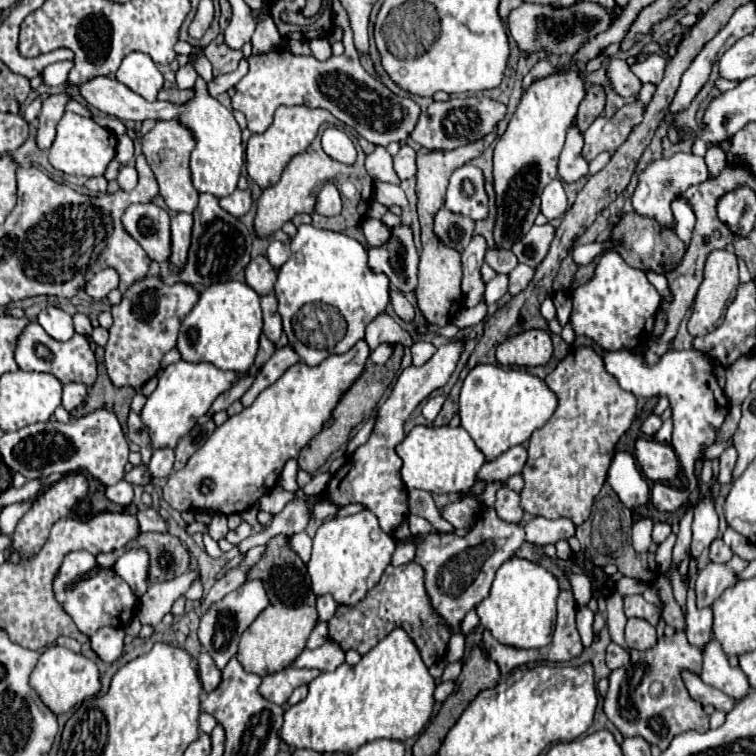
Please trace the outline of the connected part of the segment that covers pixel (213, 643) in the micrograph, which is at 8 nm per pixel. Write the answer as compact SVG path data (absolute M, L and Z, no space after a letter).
M250 579L242 587L238 587L234 593L228 593L226 597L222 597L222 601L216 601L214 605L210 605L210 609L200 617L200 627L198 627L200 643L212 655L218 669L222 669L228 663L228 659L236 655L240 635L254 623L254 619L268 605L270 605L270 601L268 601L264 583L258 579Z

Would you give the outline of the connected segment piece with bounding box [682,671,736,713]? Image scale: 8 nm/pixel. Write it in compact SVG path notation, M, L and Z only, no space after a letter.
M684 671L682 677L686 681L686 687L688 687L692 699L700 701L702 705L714 705L716 709L726 711L726 713L736 705L736 701L732 697L726 697L726 693L722 693L722 691L710 687L710 685L706 685L698 675L694 675L690 671Z

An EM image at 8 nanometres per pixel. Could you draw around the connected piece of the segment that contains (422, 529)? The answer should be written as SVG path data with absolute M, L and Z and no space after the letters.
M410 515L408 523L410 523L410 531L412 533L432 533L434 531L434 527L426 519L422 519L418 515Z

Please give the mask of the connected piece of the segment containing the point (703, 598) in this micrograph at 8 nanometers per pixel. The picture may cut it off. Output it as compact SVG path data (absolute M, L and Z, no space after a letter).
M732 557L728 563L712 563L706 565L696 579L696 603L698 607L712 605L724 589L738 583L738 573L744 571L748 561L740 557Z

